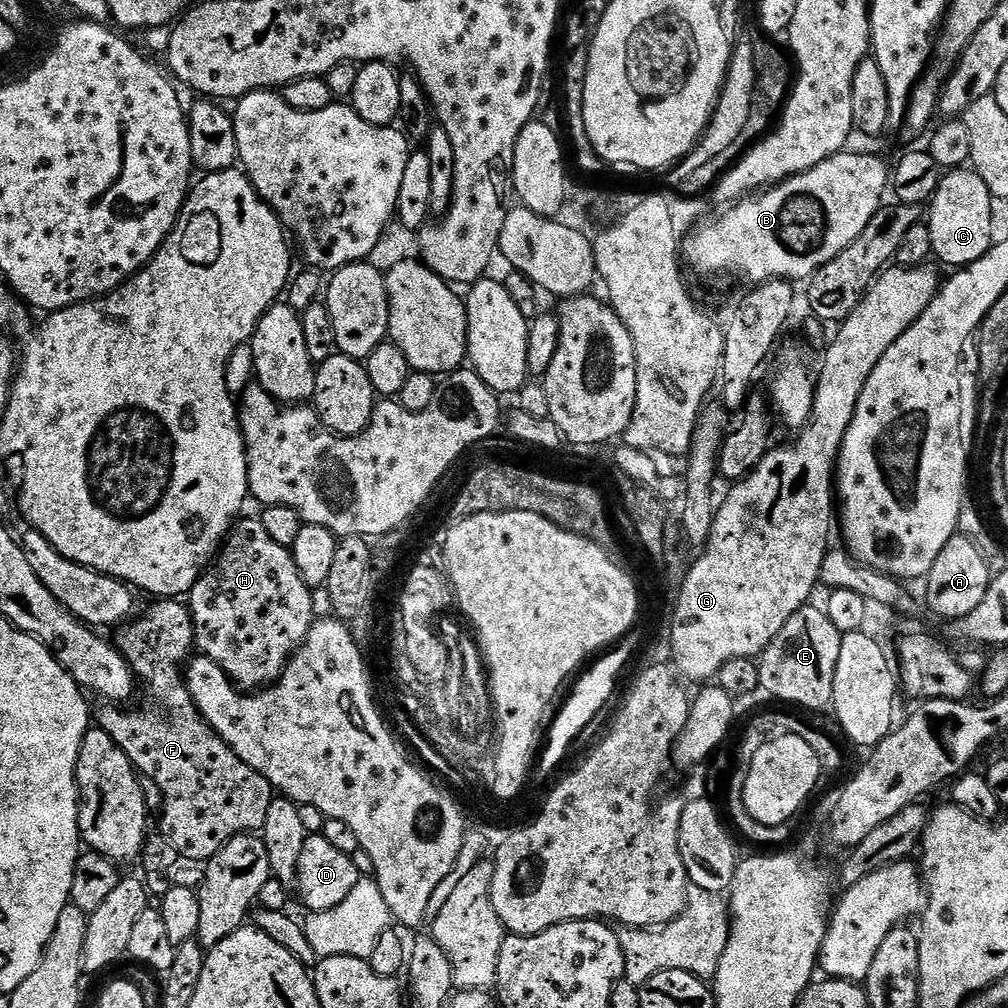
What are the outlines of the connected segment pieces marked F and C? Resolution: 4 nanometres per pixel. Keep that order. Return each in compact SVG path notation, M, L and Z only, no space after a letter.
M160 598L142 612L115 629L114 643L117 650L124 653L142 689L142 696L144 692L148 701L144 708L136 708L133 712L127 712L124 706L104 706L98 727L110 734L122 754L130 758L137 773L145 781L152 780L153 786L160 791L164 799L164 813L160 816L160 836L163 842L174 846L181 861L207 862L214 858L214 854L218 854L218 850L222 850L226 842L230 842L230 838L256 834L263 829L270 802L274 799L274 789L266 777L258 774L258 770L246 766L246 762L234 754L231 746L204 721L190 698L190 690L184 681L184 670L193 655L196 635L192 612L187 603L176 598Z
M971 167L945 171L940 184L926 208L926 223L930 230L930 242L935 259L944 264L953 264L953 269L965 268L978 262L992 249L990 238L992 194L986 183Z

